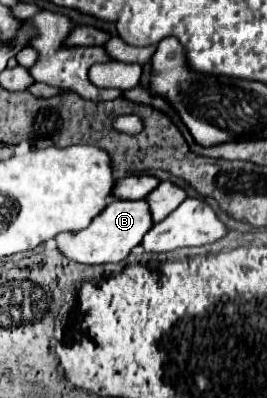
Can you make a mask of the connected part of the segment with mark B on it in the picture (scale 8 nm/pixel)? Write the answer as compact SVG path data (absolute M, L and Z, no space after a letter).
M115 199L105 207L103 215L97 215L89 227L77 231L77 233L63 233L57 235L59 249L65 257L77 261L77 263L119 263L123 261L133 247L137 247L143 241L143 235L153 227L153 217L149 211L149 203L145 199L136 201Z

